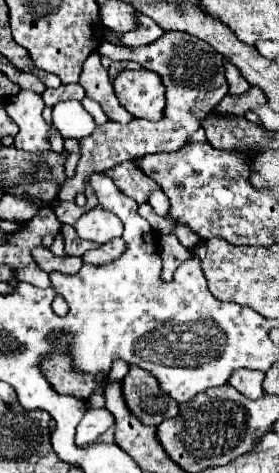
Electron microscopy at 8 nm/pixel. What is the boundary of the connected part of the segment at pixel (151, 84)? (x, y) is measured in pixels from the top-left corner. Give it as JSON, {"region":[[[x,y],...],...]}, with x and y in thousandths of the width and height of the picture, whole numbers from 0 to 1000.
{"region":[[[444,148],[409,165],[409,195],[430,220],[487,249],[566,254],[588,233],[588,178],[559,152]]]}

